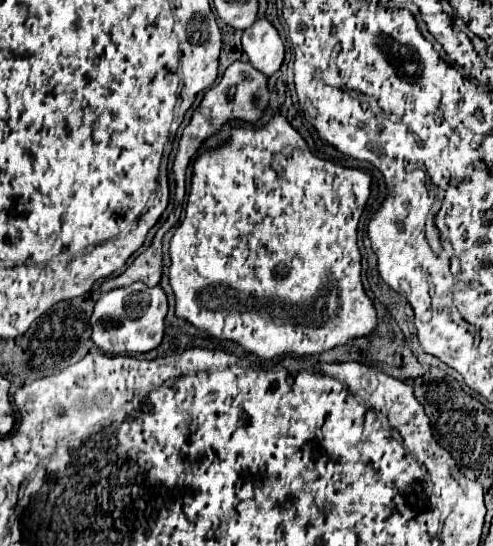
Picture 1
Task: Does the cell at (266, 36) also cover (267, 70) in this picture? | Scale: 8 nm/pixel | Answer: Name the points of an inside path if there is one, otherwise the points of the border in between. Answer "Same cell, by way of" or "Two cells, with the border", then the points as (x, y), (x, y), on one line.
Same cell, by way of (269, 53)

